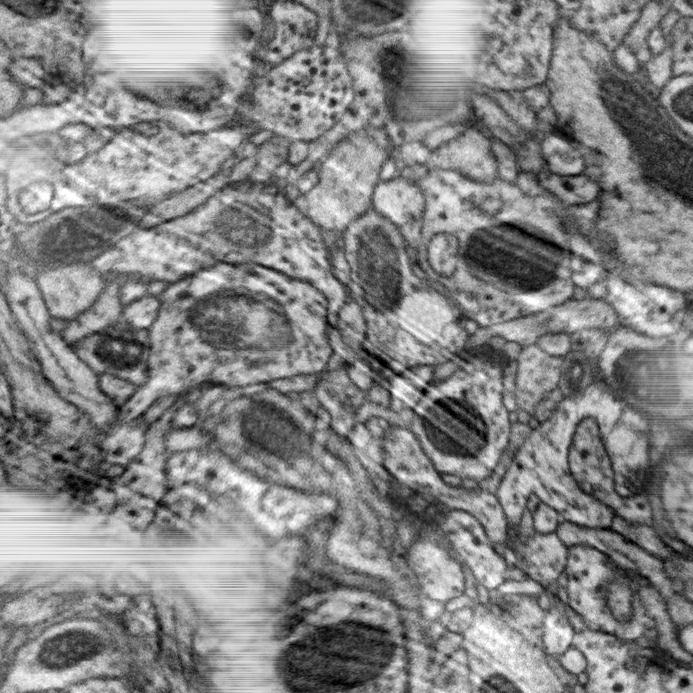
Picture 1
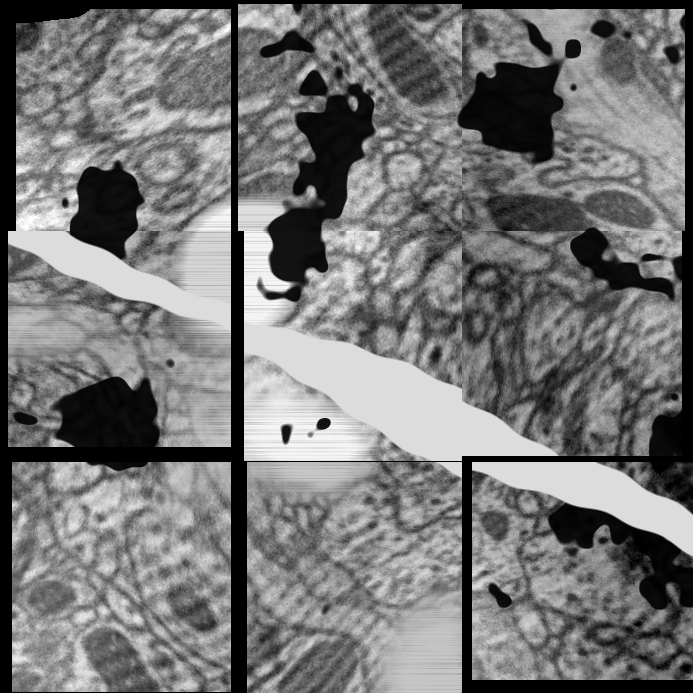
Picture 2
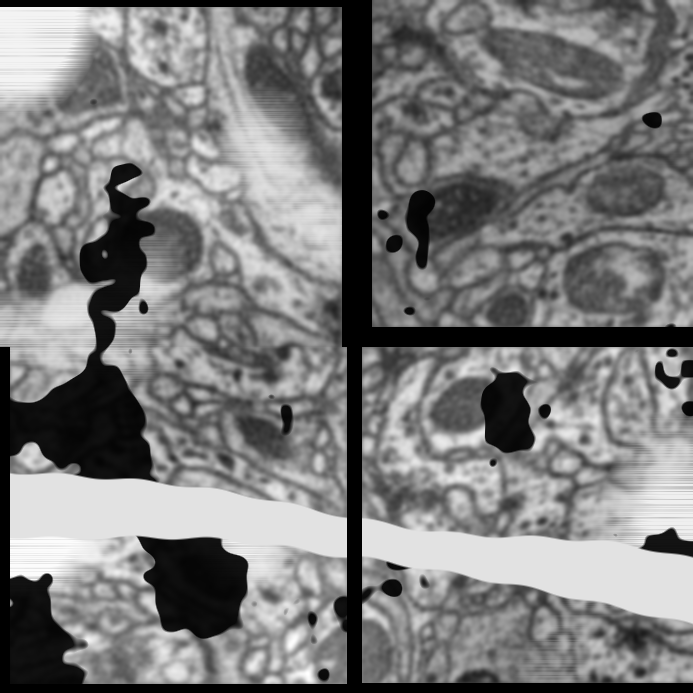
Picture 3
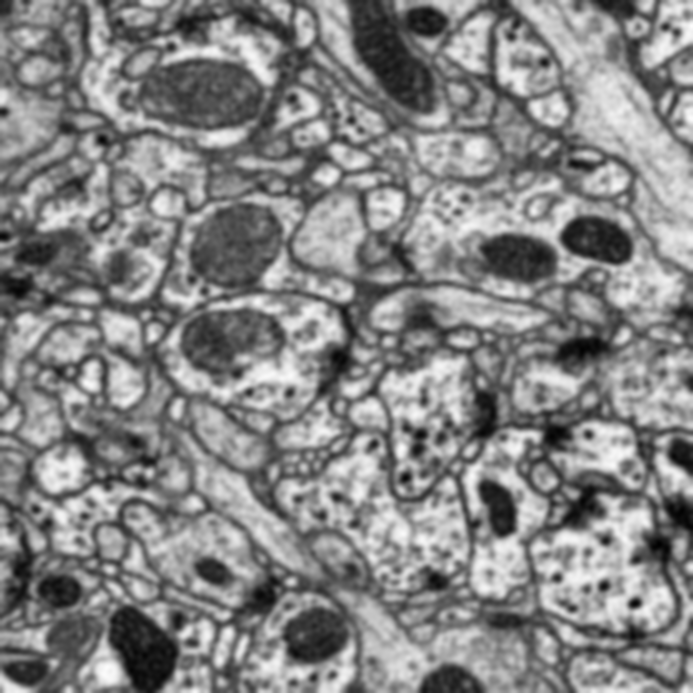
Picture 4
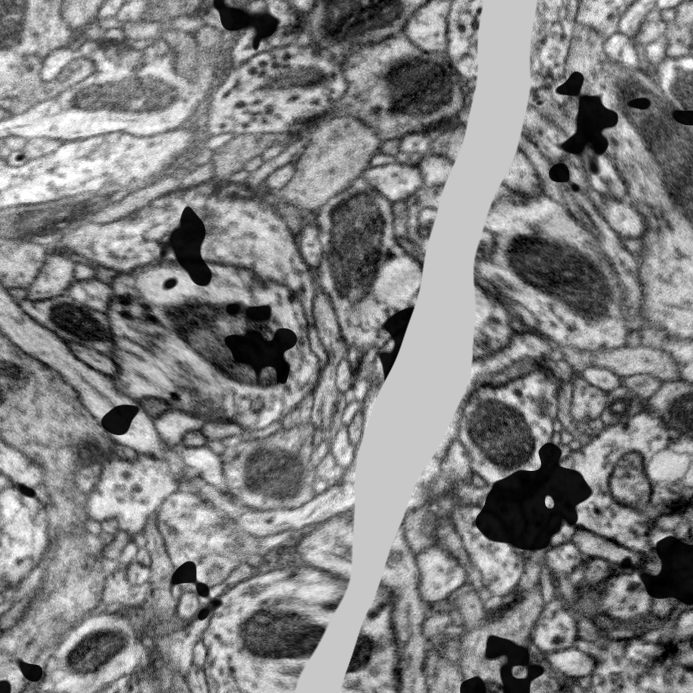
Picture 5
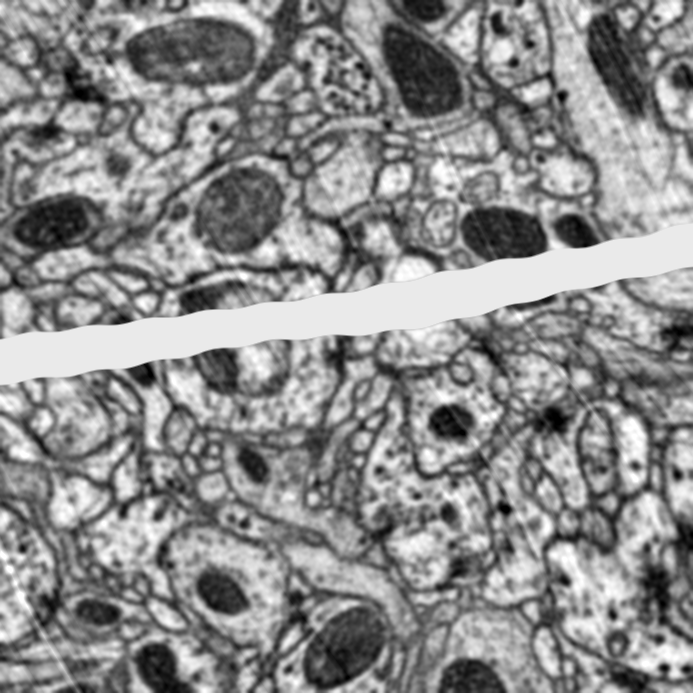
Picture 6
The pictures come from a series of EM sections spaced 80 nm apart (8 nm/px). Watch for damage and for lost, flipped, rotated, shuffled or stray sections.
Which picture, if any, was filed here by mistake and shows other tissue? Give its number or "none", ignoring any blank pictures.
none

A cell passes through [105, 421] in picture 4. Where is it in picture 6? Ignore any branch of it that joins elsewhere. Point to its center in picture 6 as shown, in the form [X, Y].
[179, 433]

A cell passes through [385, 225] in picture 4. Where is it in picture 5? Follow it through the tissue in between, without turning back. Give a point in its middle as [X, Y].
[397, 180]

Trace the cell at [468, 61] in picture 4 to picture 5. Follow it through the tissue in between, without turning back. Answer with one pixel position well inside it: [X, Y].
[430, 29]

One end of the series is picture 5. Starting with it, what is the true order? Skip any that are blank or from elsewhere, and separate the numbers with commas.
5, 1, 3, 6, 2, 4

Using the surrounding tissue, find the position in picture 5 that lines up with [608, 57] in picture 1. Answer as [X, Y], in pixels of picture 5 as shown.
[610, 41]

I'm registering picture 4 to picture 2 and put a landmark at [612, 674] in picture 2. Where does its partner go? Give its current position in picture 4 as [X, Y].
[624, 681]

